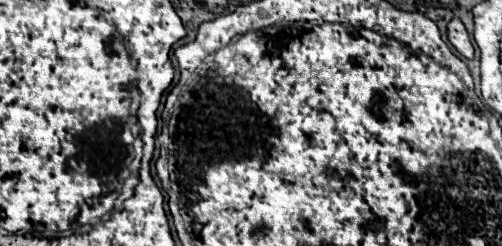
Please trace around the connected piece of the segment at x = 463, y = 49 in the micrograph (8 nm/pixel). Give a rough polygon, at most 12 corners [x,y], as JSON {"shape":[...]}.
{"shape":[[458,18],[448,24],[448,40],[464,58],[474,56],[470,36]]}

